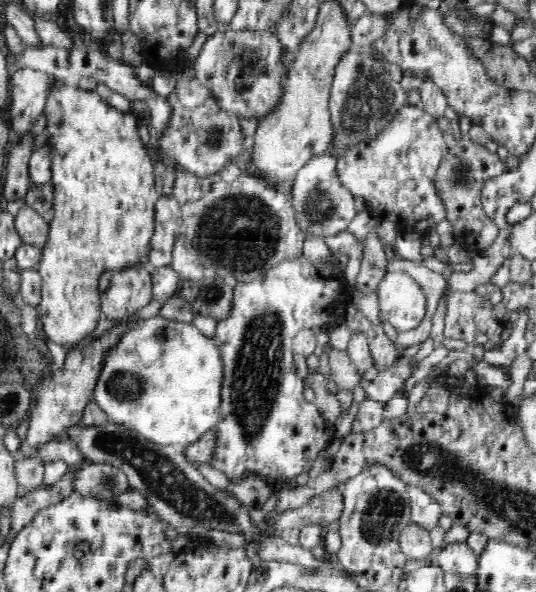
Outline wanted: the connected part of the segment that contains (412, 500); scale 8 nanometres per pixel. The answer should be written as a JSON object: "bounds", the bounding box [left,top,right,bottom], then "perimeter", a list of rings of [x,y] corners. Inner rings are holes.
{"bounds":[405,484,442,531],"perimeter":[[[407,484],[405,492],[406,496],[409,496],[409,507],[411,507],[410,520],[420,524],[428,531],[433,530],[438,525],[442,514],[439,504],[420,486]]]}

